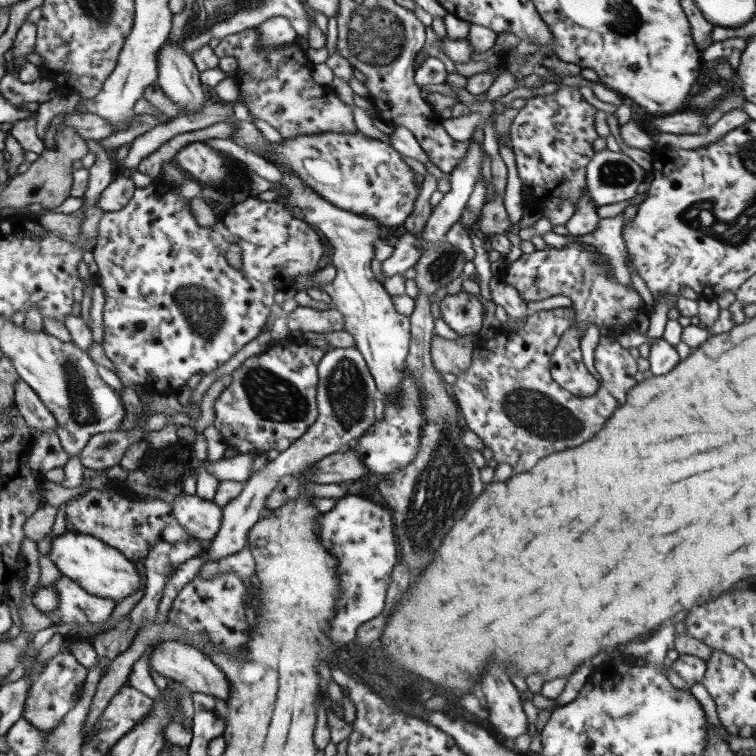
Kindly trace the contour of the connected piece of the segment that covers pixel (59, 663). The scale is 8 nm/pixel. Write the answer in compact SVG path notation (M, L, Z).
M60 652L50 658L45 670L34 679L30 687L30 696L25 700L22 718L46 734L52 732L62 722L66 712L75 705L76 694L84 687L87 672L71 652Z

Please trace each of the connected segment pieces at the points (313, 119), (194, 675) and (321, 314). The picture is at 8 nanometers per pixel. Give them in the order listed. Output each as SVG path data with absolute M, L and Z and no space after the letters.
M254 27L220 39L214 53L220 59L236 58L239 96L244 99L250 118L272 125L283 139L324 132L337 134L357 132L353 108L332 97L329 87L314 82L312 79L314 64L297 42L284 43L279 48L267 52L260 41L258 27Z
M164 641L160 645L154 646L154 651L152 651L149 659L149 668L156 671L160 676L180 682L192 692L212 695L228 702L230 691L232 691L230 680L209 659L206 654L192 645L178 641Z
M298 305L296 309L286 315L286 324L290 332L323 334L345 330L344 315L332 307L327 311L321 311L320 309Z

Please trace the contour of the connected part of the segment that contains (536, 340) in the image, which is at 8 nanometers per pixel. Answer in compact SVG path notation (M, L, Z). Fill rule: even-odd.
M572 307L541 310L527 316L525 326L518 331L500 331L494 338L476 335L472 340L472 362L456 376L452 390L468 428L472 429L493 452L493 464L510 464L512 472L526 472L541 458L552 453L574 448L594 438L609 420L613 412L626 402L628 391L637 383L636 358L618 341L610 342L600 336L594 351L594 366L600 380L597 392L592 397L578 397L562 388L551 375L550 363L554 349L561 336L574 323Z

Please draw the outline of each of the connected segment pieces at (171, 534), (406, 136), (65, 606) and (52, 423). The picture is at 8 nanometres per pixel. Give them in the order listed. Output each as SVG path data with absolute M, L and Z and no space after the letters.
M117 488L109 490L90 489L80 498L70 499L66 507L66 519L72 524L72 532L78 532L102 540L105 544L116 548L132 562L146 559L152 547L159 543L188 543L193 537L178 519L174 519L172 504L162 499L123 500Z
M403 125L396 127L396 135L393 135L390 141L392 142L392 147L400 154L423 163L427 172L436 178L437 183L440 179L449 177L446 172L442 172L442 170L429 160L426 152L424 152L412 131L409 131Z
M64 575L60 576L54 585L60 598L60 607L54 612L46 612L53 624L68 622L103 624L108 621L116 605L111 599L89 594L75 580Z
M18 379L14 383L14 405L17 411L26 419L26 425L40 431L40 434L58 430L58 424L46 405L39 399L39 396L26 384L26 381Z

